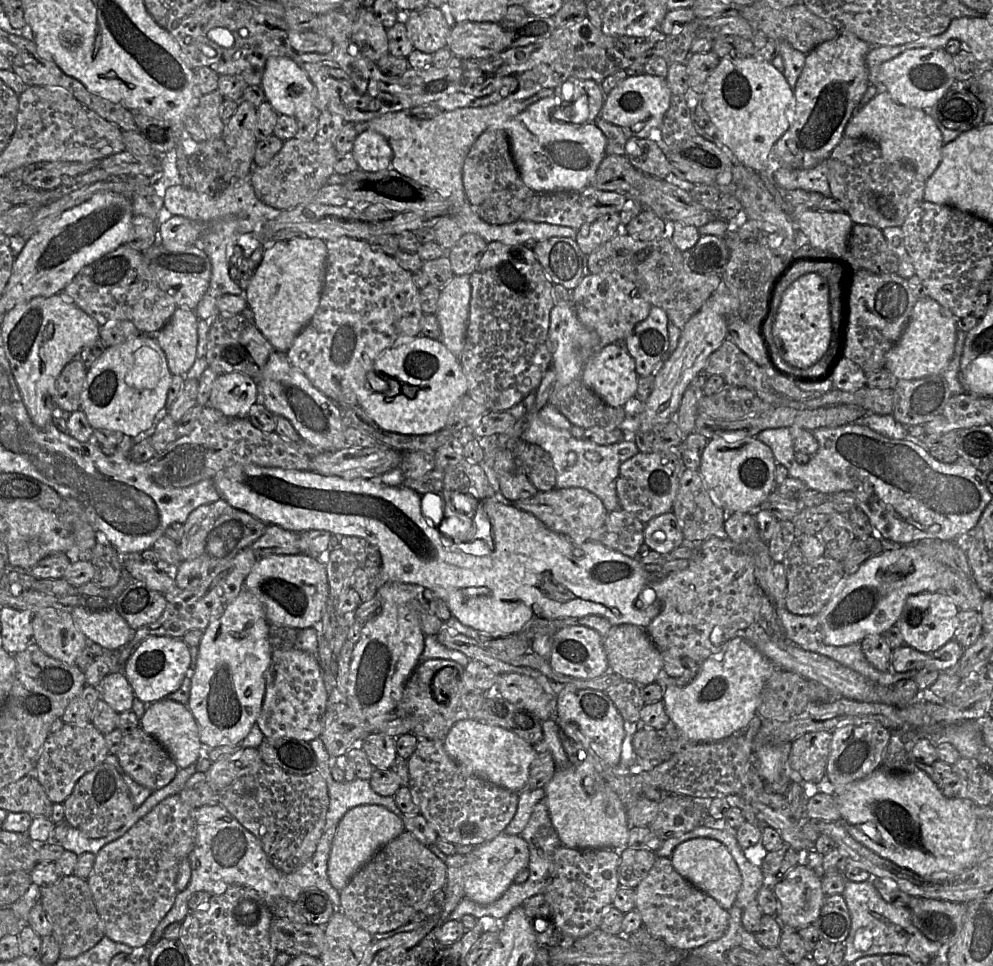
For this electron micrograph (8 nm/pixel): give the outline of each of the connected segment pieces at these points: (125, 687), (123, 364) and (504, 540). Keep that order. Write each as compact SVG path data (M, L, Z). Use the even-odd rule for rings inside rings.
M112 672L106 675L98 685L101 699L117 713L132 709L135 694L122 672Z
M138 334L121 344L105 349L97 361L87 369L85 382L80 395L82 410L93 429L108 429L134 437L148 429L157 414L165 406L172 373L166 356L154 336Z
M238 464L221 471L213 482L221 498L232 507L251 514L267 525L296 533L325 530L335 536L365 539L381 553L380 577L431 589L446 603L452 616L479 631L518 633L526 622L534 618L579 619L588 615L601 616L612 626L630 624L646 629L661 610L657 601L645 608L635 606L639 594L649 587L652 579L637 558L628 557L599 542L573 543L564 535L548 529L532 514L503 504L494 496L480 502L492 528L492 547L482 539L470 539L464 543L453 541L448 535L449 528L444 527L442 522L439 526L432 524L423 514L423 495L403 485L384 485L379 477L345 479L314 471Z

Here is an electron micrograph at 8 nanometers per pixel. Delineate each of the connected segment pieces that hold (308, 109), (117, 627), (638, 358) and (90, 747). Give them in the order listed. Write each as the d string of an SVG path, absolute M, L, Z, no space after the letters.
M282 56L268 58L261 80L265 101L279 114L291 116L296 120L318 116L321 111L315 107L316 88L307 73L292 59Z
M76 606L71 616L88 641L102 646L106 651L119 651L131 641L135 633L114 608L91 611Z
M652 305L647 318L623 340L622 345L634 359L639 377L655 374L667 358L668 323L666 312Z
M91 722L64 724L46 739L33 775L52 803L63 803L72 793L77 781L104 763L109 753L104 735Z

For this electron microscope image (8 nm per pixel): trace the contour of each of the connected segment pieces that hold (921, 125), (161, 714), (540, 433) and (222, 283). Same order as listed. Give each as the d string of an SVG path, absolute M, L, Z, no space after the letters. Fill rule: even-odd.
M887 91L876 94L855 112L845 127L844 136L873 140L885 160L909 163L924 180L934 173L942 158L943 137L932 116L923 109L899 104Z
M163 699L152 703L139 720L139 727L161 743L179 769L195 764L205 751L200 741L197 722L188 706L173 700Z
M537 411L527 414L523 440L539 445L549 453L556 472L555 488L583 488L596 495L607 512L620 508L616 494L616 479L621 464L639 453L633 439L626 437L618 443L598 445L590 440L574 437L570 430L557 429L543 422Z
M251 173L242 177L234 177L226 184L216 197L201 195L183 185L170 186L164 195L164 206L172 213L195 221L203 226L203 233L196 246L208 256L211 263L209 287L195 308L199 319L211 319L217 316L217 299L225 294L244 295L240 285L232 280L229 274L230 256L239 237L255 230L276 218L282 211L263 203L255 194L251 184Z

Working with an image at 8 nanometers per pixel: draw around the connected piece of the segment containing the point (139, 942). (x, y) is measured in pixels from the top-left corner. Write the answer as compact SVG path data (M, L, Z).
M179 794L162 800L149 813L137 821L120 838L103 846L95 855L95 861L87 883L91 889L98 914L104 925L105 936L132 948L147 945L169 910L176 895L176 878L180 862L189 858L196 842L194 811L185 804Z

